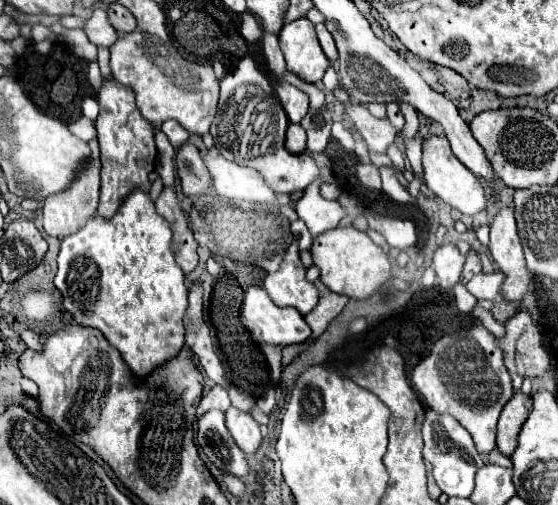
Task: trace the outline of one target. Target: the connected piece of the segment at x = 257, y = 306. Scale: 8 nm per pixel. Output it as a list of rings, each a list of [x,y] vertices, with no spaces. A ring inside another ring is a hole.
[[[250,286],[244,296],[241,309],[241,322],[249,332],[253,342],[263,352],[269,366],[272,384],[276,386],[282,372],[281,351],[284,347],[305,342],[311,336],[311,328],[295,308],[279,308],[259,286]],[[249,296],[249,298],[247,298]]]

